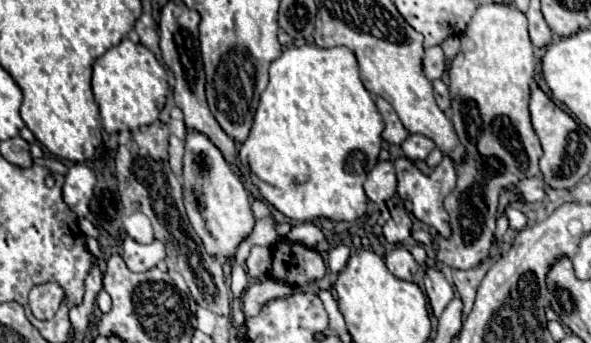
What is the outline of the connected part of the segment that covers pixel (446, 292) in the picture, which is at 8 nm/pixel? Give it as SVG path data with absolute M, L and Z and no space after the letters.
M430 268L426 272L424 286L426 286L426 294L428 294L428 300L430 300L432 312L434 312L436 318L440 318L444 308L448 306L448 302L454 298L454 288L448 284L446 276L438 268Z

